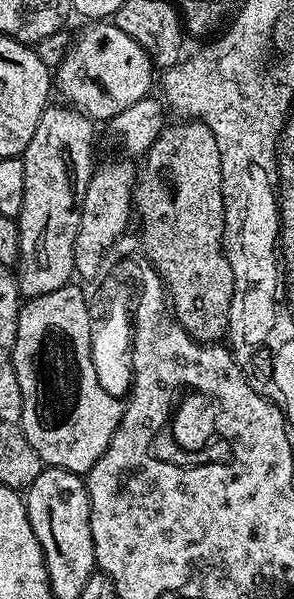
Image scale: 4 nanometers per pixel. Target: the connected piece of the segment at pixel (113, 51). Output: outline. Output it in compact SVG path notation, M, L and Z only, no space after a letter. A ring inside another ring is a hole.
M94 21L83 29L79 35L73 36L66 50L62 63L56 68L56 91L63 95L65 102L74 107L91 121L109 121L112 117L122 115L136 101L147 98L151 94L150 86L155 86L156 68L150 54L132 37L117 27L113 21Z

